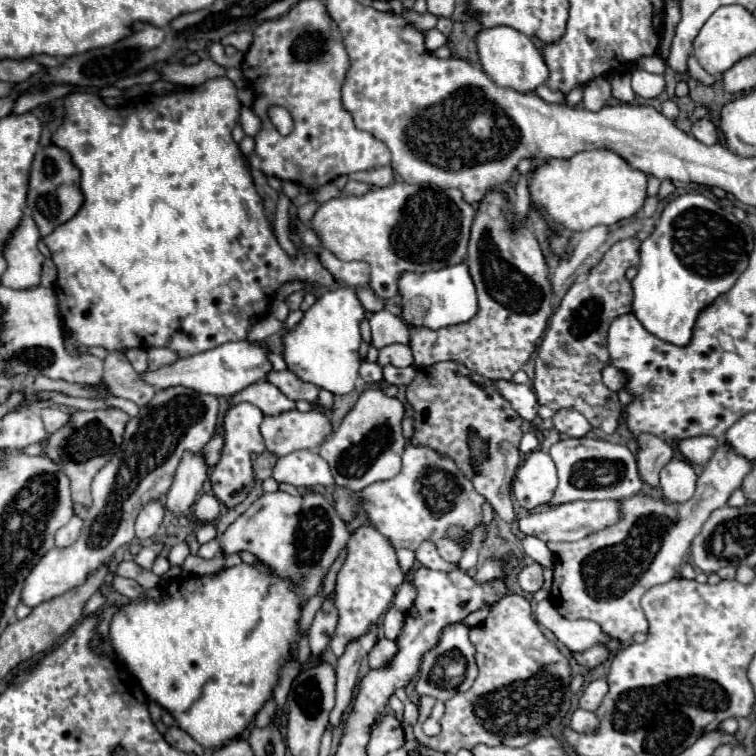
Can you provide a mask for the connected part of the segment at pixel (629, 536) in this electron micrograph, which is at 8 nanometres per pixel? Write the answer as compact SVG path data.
M721 444L717 448L717 452L713 454L713 458L705 464L701 476L697 478L697 488L695 488L695 494L691 500L677 504L677 502L637 494L637 496L621 500L621 518L617 524L607 526L599 532L593 532L577 542L547 542L547 548L555 556L551 600L553 600L555 608L559 610L559 614L563 618L589 618L601 626L603 634L607 634L611 640L617 640L623 644L631 642L635 632L645 634L649 624L639 606L641 596L649 588L653 588L657 584L665 584L665 582L673 580L675 576L679 576L681 562L691 546L691 540L697 536L697 532L701 532L701 526L705 524L709 514L713 510L725 506L727 498L731 496L733 490L737 490L741 486L741 480L747 476L751 466L753 466L753 462L745 460L743 456L737 456L727 444Z

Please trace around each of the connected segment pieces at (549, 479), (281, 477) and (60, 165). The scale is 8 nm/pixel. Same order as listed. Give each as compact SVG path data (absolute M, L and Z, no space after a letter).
M533 450L517 468L513 478L513 494L517 502L531 510L547 504L557 488L557 470L551 456L543 450Z
M297 450L281 456L273 468L273 478L295 488L333 486L329 466L325 464L325 460L321 460L319 454L311 450Z
M57 146L41 148L35 154L31 176L29 176L29 192L27 192L27 208L31 218L35 220L41 236L47 236L63 222L71 220L83 204L83 194L79 190L79 170L73 166L71 156Z

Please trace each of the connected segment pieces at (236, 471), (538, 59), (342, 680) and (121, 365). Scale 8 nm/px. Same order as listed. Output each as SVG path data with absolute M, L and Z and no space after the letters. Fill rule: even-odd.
M239 404L239 406L233 406L225 412L225 418L223 418L223 422L225 422L223 456L221 456L219 464L209 474L211 490L213 490L215 498L225 508L239 506L255 486L255 470L251 466L251 456L265 452L265 442L259 432L261 420L263 420L263 412L253 404Z
M495 26L495 28L483 28L475 36L479 62L485 70L485 74L503 88L513 88L517 92L533 92L539 84L543 84L549 76L549 70L543 62L541 52L537 46L527 38L523 32L509 28L509 26Z
M373 628L373 632L369 632L369 636L361 636L361 640L355 640L353 644L349 644L345 654L337 660L337 702L329 714L329 726L327 726L329 730L333 730L335 726L341 724L343 714L351 706L353 690L359 682L359 678L357 678L359 664L361 664L363 656L371 652L375 642L377 642L377 628Z
M109 352L105 358L103 380L109 384L109 392L113 396L131 400L137 406L145 406L151 400L151 394L155 394L155 388L133 370L123 352Z

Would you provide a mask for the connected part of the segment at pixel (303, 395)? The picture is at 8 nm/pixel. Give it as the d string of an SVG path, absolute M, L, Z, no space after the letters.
M285 370L285 372L269 372L267 380L273 382L291 400L307 400L307 402L315 402L317 400L319 388L315 384L303 382L291 370Z

